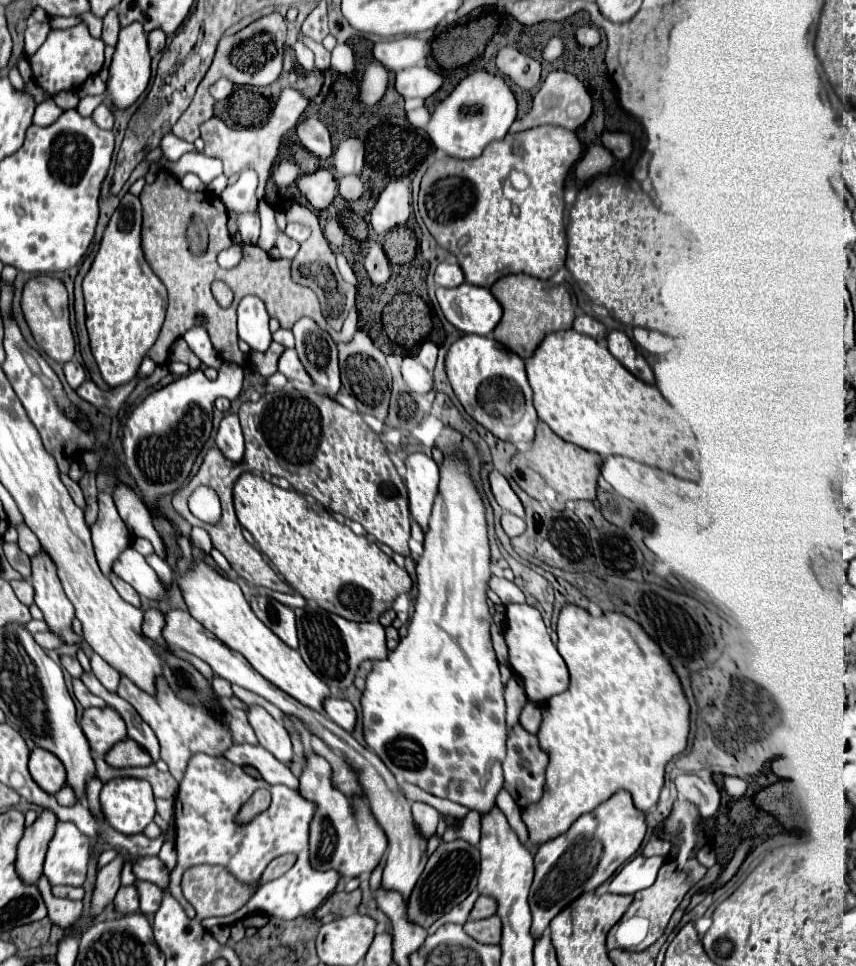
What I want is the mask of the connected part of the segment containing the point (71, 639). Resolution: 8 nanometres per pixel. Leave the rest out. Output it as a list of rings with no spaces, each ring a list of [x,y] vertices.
[[[44,552],[32,558],[32,586],[36,592],[34,604],[42,610],[44,622],[48,624],[50,632],[56,634],[62,644],[80,642],[80,636],[72,630],[74,606],[66,598],[60,586],[60,578],[56,578],[56,568]]]

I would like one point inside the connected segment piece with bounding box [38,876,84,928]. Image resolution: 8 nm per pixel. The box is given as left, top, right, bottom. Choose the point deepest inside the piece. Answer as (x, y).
(62, 911)

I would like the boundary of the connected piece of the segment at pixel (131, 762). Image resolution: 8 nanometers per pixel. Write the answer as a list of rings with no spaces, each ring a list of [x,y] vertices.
[[[126,738],[112,746],[104,758],[112,768],[128,768],[128,766],[150,766],[150,754],[134,740]]]

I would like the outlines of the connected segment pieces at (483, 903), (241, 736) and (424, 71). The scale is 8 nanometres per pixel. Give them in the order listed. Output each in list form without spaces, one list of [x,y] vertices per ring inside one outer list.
[[[480,896],[470,912],[470,920],[480,920],[480,918],[488,918],[496,914],[496,902],[492,902],[492,898],[488,896]]]
[[[236,708],[230,710],[230,730],[232,730],[234,744],[242,744],[242,742],[258,744],[256,734],[248,722],[248,716],[242,710],[236,710]]]
[[[426,66],[408,68],[396,74],[396,90],[404,98],[428,98],[442,86],[442,76]]]

